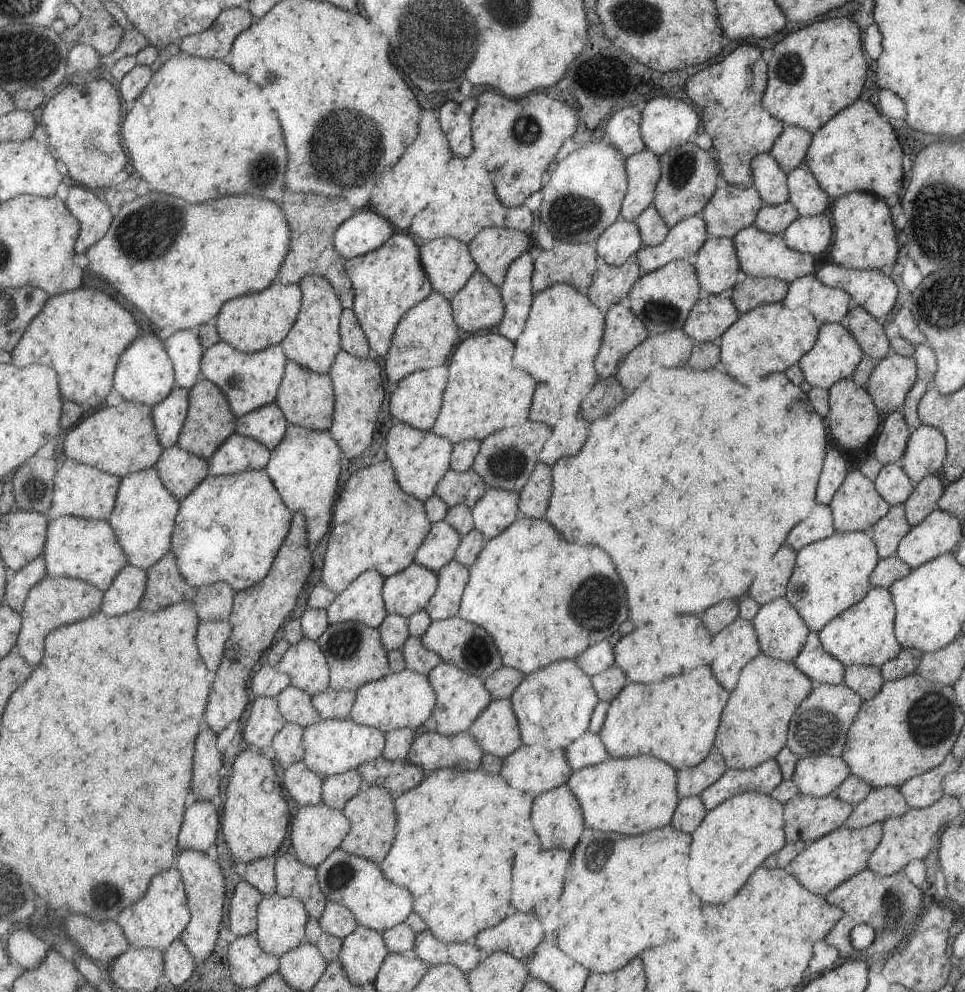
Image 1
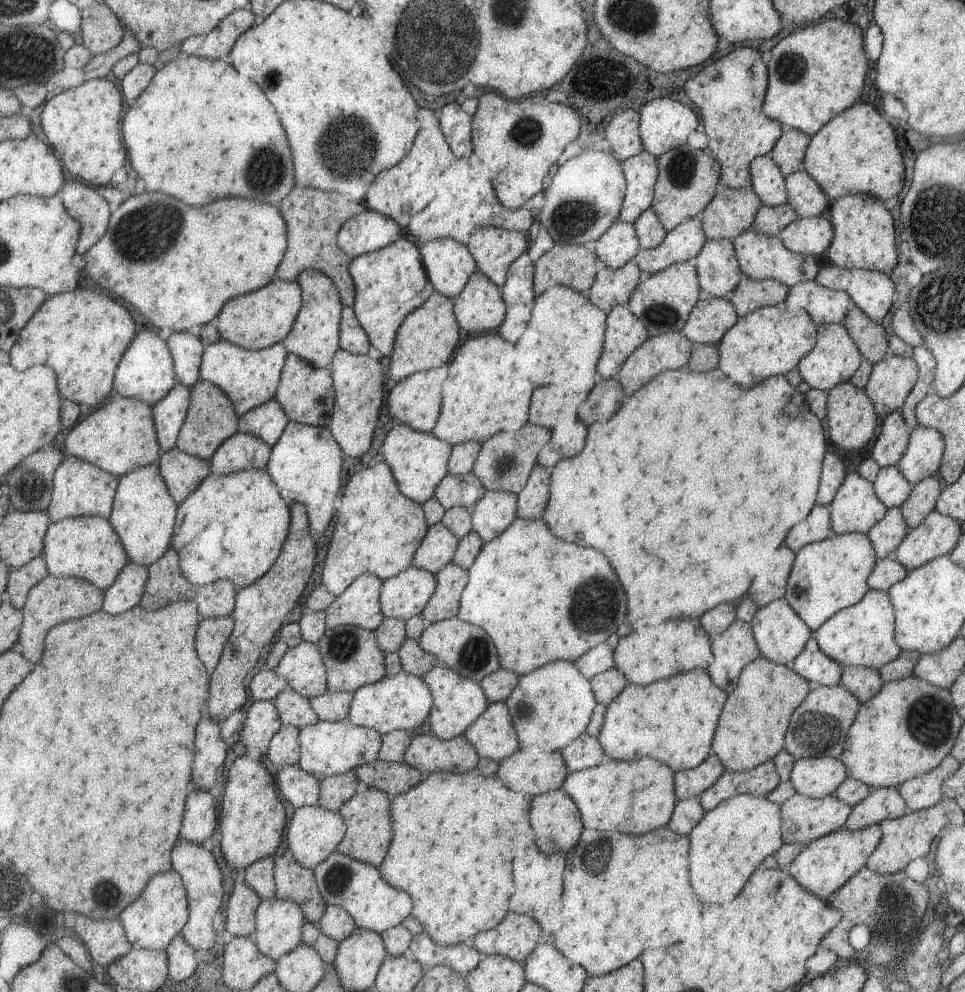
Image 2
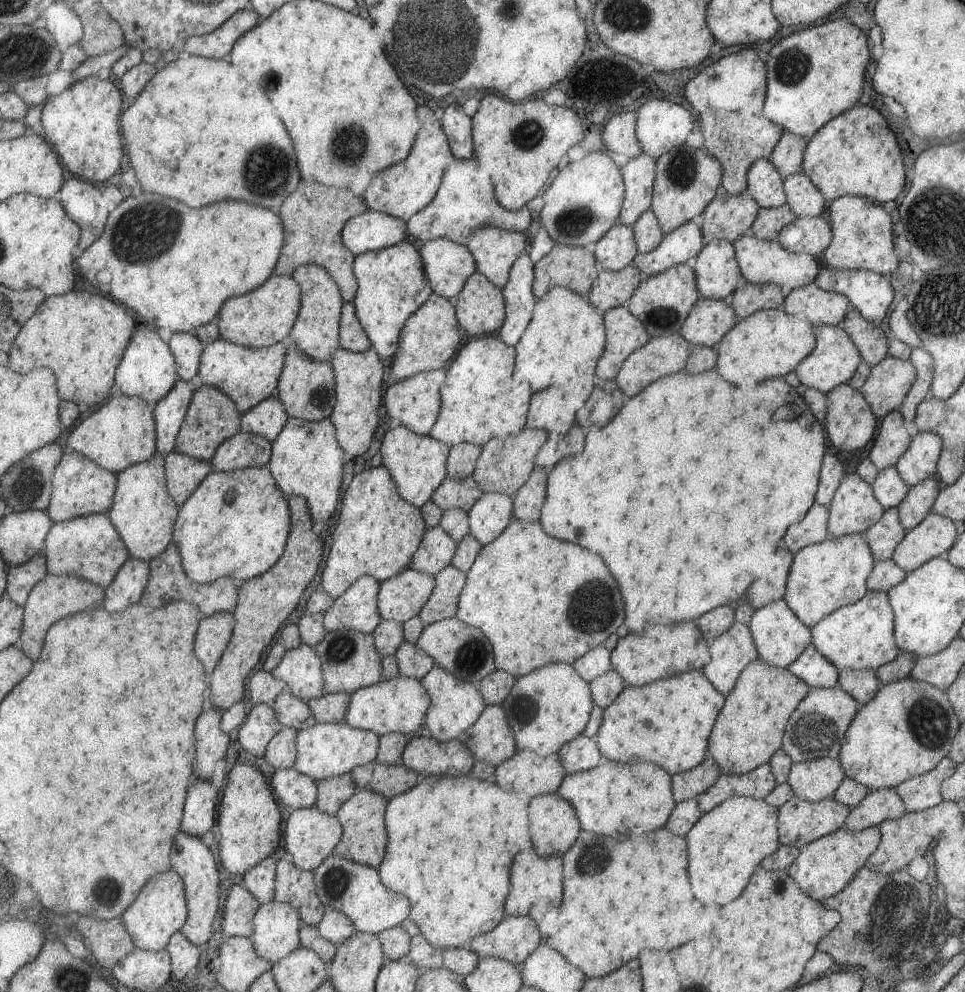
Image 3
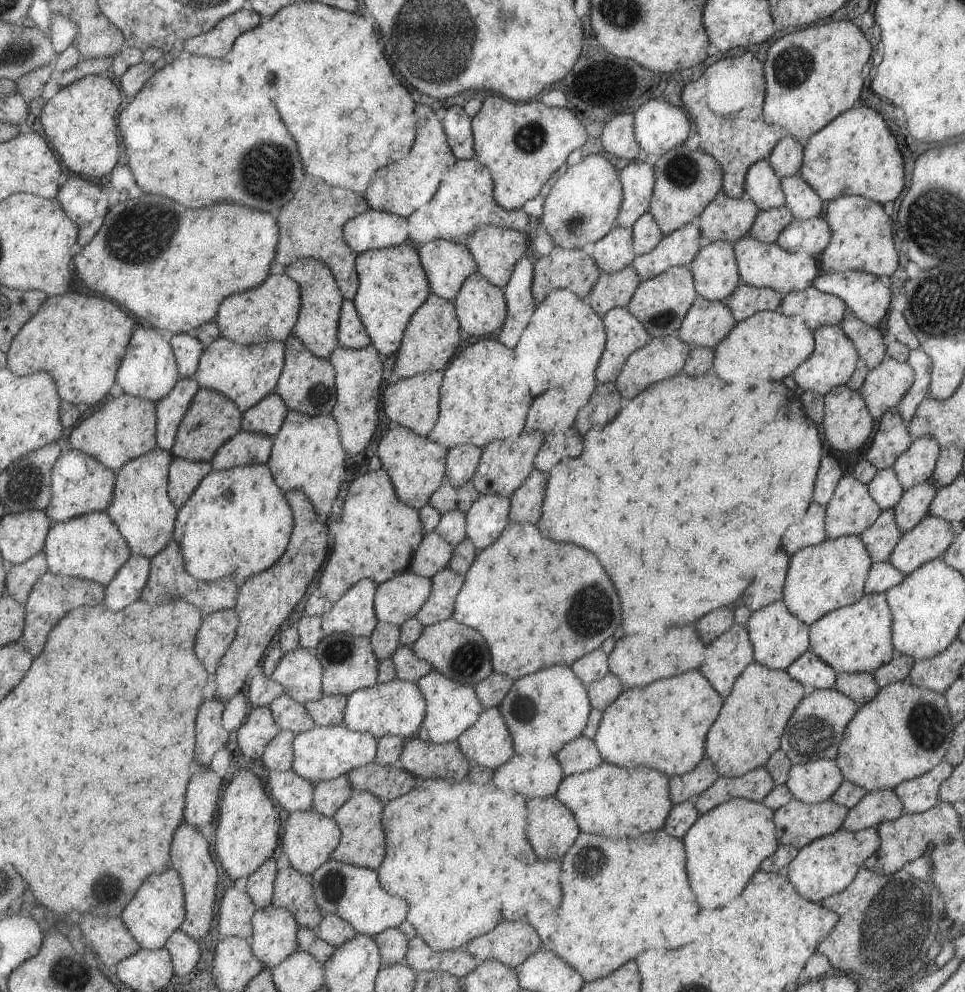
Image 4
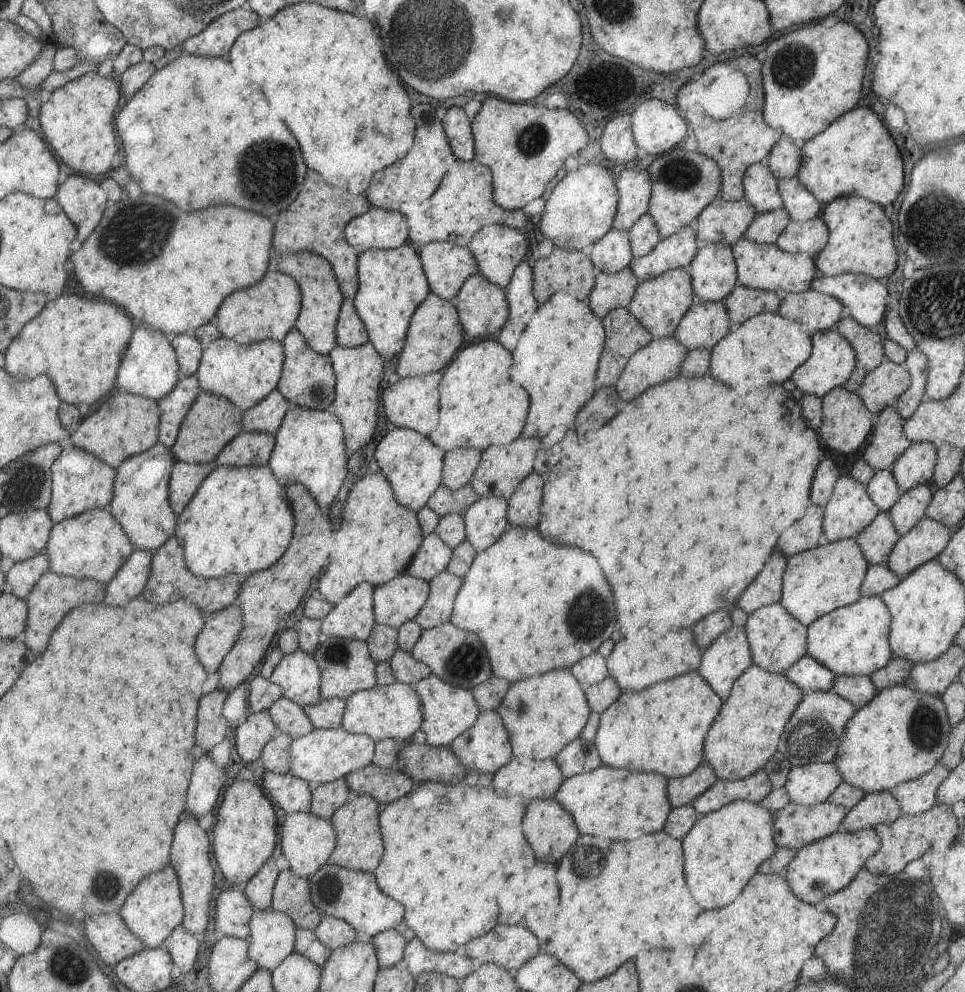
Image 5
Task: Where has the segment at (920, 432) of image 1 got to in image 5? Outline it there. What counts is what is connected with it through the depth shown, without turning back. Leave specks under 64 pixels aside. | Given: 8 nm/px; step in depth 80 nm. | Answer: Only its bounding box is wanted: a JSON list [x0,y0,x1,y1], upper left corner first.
[891,442,936,492]

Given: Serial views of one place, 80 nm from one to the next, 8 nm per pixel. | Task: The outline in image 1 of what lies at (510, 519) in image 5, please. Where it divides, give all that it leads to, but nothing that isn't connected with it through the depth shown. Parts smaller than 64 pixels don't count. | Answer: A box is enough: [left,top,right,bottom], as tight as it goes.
[518,462,552,519]

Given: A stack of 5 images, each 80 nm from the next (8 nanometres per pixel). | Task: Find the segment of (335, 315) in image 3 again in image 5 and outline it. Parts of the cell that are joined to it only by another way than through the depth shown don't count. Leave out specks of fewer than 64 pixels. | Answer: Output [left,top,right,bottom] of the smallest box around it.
[278,251,345,355]

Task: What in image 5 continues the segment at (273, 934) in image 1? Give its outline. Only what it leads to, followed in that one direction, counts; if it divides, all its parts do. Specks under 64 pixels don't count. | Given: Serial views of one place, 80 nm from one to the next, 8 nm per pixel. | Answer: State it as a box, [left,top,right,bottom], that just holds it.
[249,910,296,972]

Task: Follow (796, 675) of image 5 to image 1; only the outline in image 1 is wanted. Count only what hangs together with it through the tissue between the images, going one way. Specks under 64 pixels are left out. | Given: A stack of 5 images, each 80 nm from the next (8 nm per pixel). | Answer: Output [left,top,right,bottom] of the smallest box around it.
[792,631,844,685]

